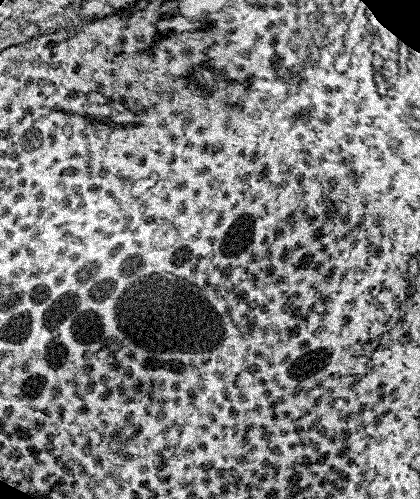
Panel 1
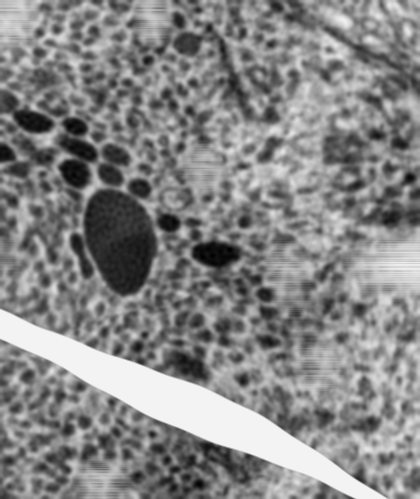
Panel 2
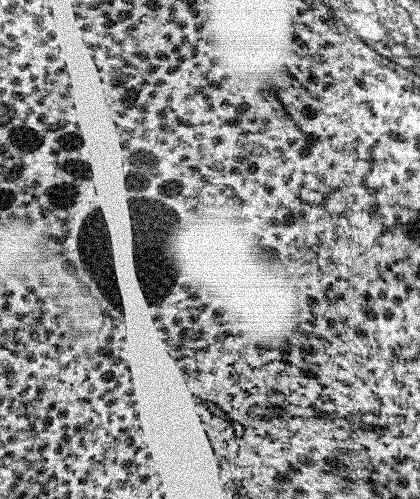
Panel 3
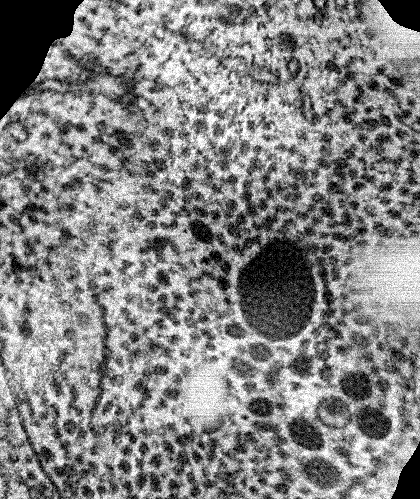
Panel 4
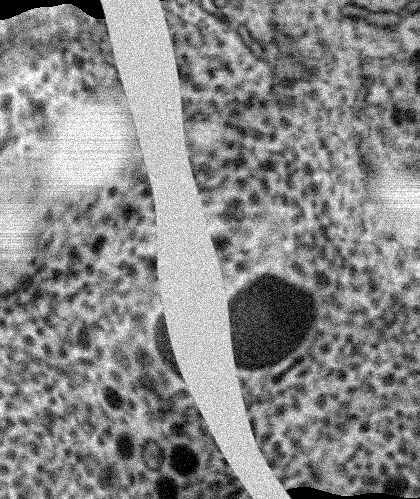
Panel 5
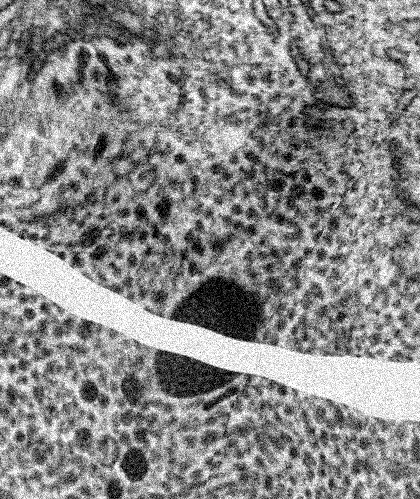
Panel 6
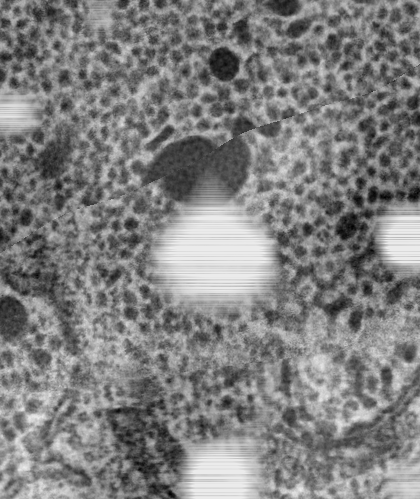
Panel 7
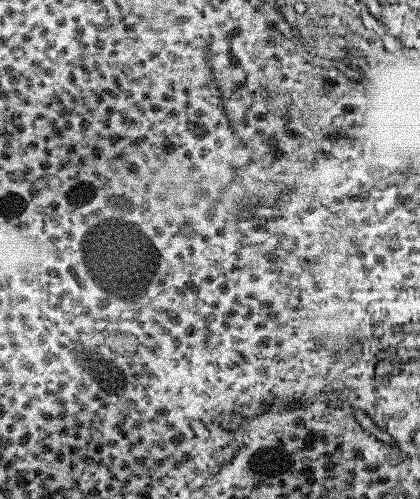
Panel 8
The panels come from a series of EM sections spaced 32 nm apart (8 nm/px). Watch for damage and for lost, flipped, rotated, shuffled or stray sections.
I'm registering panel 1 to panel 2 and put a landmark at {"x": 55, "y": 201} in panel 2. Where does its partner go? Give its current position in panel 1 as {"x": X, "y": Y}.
{"x": 105, "y": 368}

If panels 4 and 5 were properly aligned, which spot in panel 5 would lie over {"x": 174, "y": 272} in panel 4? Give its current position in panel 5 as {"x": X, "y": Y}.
{"x": 111, "y": 246}

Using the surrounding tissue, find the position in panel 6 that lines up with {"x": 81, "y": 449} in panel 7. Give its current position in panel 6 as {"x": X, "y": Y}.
{"x": 388, "y": 81}

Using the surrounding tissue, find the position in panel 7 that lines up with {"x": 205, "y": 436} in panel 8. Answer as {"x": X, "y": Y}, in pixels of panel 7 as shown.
{"x": 28, "y": 252}

